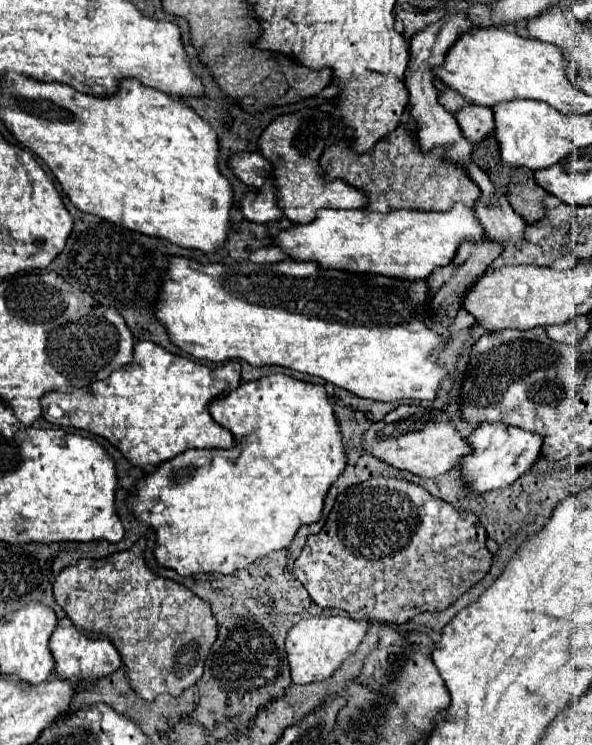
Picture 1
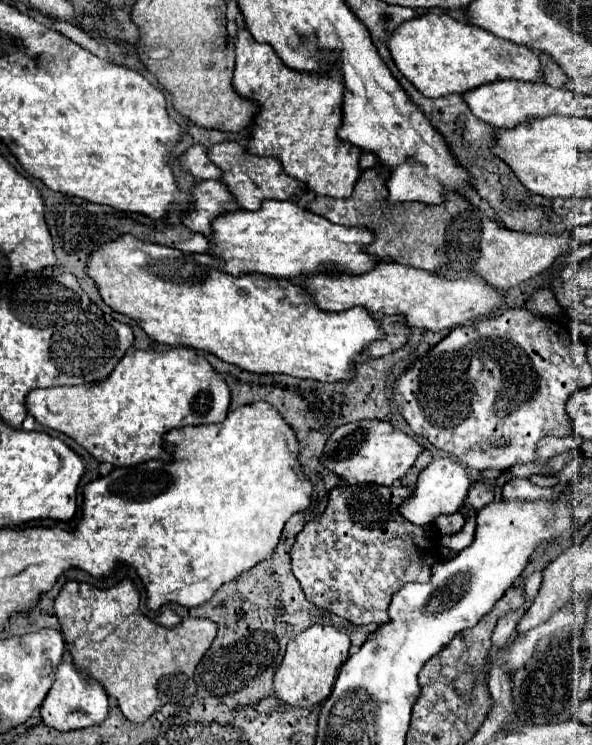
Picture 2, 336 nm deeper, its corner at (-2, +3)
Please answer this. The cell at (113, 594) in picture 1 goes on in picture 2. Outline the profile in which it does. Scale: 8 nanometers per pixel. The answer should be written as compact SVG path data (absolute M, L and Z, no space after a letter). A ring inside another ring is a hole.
M123 578L107 590L69 580L55 598L55 614L61 622L61 632L75 664L99 680L109 696L117 698L121 712L131 722L145 722L153 712L161 708L161 704L183 702L185 698L193 696L193 672L217 636L217 624L209 618L183 618L173 628L165 628L153 622L139 610L139 590L129 578Z

